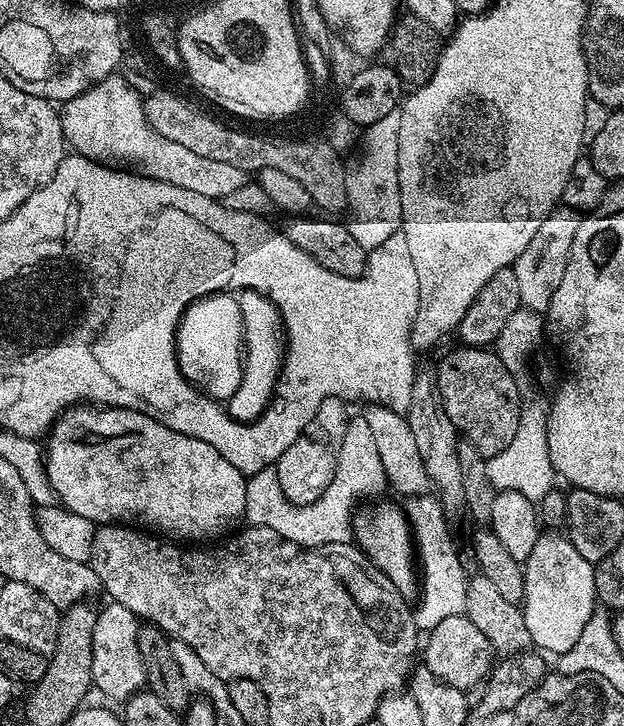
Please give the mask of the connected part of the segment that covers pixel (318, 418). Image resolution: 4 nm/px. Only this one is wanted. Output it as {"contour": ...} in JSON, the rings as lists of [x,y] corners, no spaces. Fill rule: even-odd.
{"contour":[[[324,398],[306,430],[299,435],[290,449],[282,454],[276,465],[276,476],[287,500],[299,506],[312,503],[328,488],[337,468],[340,447],[350,419],[347,401]]]}

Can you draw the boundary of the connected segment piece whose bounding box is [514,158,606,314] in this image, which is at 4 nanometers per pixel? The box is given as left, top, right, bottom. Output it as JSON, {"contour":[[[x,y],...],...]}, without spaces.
{"contour":[[[591,159],[579,160],[566,182],[563,206],[557,207],[555,212],[551,212],[544,219],[542,226],[538,226],[538,234],[534,234],[530,246],[526,246],[526,250],[522,250],[522,254],[518,254],[516,259],[514,267],[518,274],[518,290],[522,294],[520,302],[523,307],[532,312],[547,313],[550,298],[554,298],[554,290],[558,290],[559,284],[562,283],[562,274],[566,274],[566,262],[570,258],[570,246],[574,246],[574,234],[578,234],[581,214],[593,212],[602,202],[605,191],[606,181],[596,173]]]}

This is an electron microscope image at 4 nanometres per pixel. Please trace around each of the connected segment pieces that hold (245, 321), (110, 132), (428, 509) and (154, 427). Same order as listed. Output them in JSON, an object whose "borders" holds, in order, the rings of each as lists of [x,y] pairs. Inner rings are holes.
{"borders":[[[[243,289],[237,297],[242,320],[244,341],[244,374],[241,384],[226,402],[229,417],[237,423],[252,423],[268,407],[276,388],[276,380],[284,361],[286,337],[284,323],[279,310],[262,293]]],[[[120,74],[107,76],[93,88],[88,88],[82,94],[63,101],[59,109],[60,125],[67,147],[73,153],[85,156],[88,160],[97,162],[116,162],[125,160],[128,164],[137,164],[139,171],[154,180],[170,182],[170,186],[182,186],[182,190],[194,190],[194,194],[202,194],[211,200],[227,201],[227,196],[236,196],[244,188],[244,183],[250,180],[249,173],[238,170],[238,166],[229,166],[227,162],[214,162],[214,158],[202,158],[202,154],[194,154],[187,146],[179,142],[170,142],[170,138],[162,138],[158,130],[150,126],[144,113],[144,102],[141,93],[134,91],[131,79]]],[[[412,494],[403,501],[402,507],[412,530],[414,546],[418,551],[418,568],[422,573],[422,587],[415,601],[417,604],[414,604],[414,623],[417,629],[430,630],[445,618],[464,615],[470,576],[469,573],[464,573],[456,540],[448,529],[449,513],[445,512],[439,499],[432,494]]],[[[81,403],[56,417],[47,440],[43,453],[45,473],[57,501],[97,526],[129,525],[176,542],[216,542],[245,519],[245,473],[230,466],[214,446],[178,434],[144,412]]]]}

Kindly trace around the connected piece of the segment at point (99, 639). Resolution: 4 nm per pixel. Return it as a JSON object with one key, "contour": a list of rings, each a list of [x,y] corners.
{"contour":[[[113,602],[106,603],[105,608],[101,607],[96,613],[96,625],[94,626],[94,648],[92,650],[92,683],[95,691],[102,695],[109,696],[112,700],[123,702],[135,692],[145,687],[144,663],[142,654],[138,654],[138,630],[141,621],[127,608]]]}

